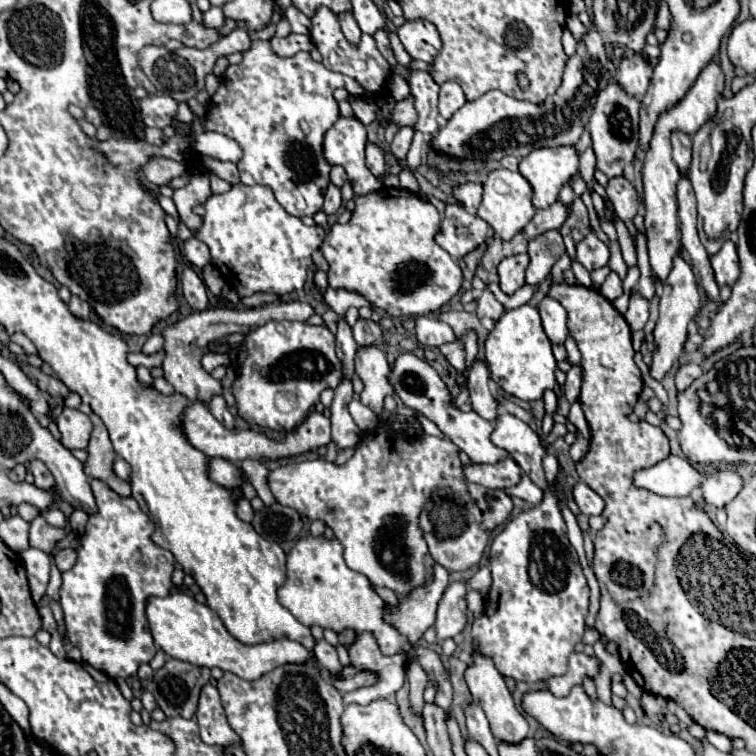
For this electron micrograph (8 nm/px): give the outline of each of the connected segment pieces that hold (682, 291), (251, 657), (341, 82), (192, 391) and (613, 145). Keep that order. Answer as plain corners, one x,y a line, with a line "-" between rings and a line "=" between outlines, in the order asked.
675,258
671,274
663,282
663,294
659,300
659,318
653,330
653,360
651,360
651,376
655,380
663,380
663,376
671,370
671,366
677,362
679,354
685,348
687,338
687,324
695,318
699,308
699,292
697,282
691,266
685,262
685,258
=
173,590
165,598
153,598
147,604
147,620
151,626
151,634
155,644
169,656
177,660
185,660
197,666
221,668
223,672
233,672
243,680
259,680
271,670
285,664
307,664
315,662
311,652
289,638
275,638
271,642
261,644
243,644
233,638
217,612
213,612
207,604
199,604
193,596
181,590
=
253,40
251,48
243,52
241,66
229,66
219,78
219,88
207,106
205,130
221,132
241,146
241,184
269,186
289,214
313,216
323,208
329,186
331,164
323,156
323,138
341,116
333,98
337,88
347,88
353,96
366,96
378,106
383,103
383,99
374,98
359,86
357,80
313,62
309,52
281,58
273,52
269,40
=
279,302
279,304
267,304
261,308
251,308
251,310
229,310
229,308
207,308
203,312
193,312
191,316
167,326
163,330
165,336
165,360
163,360
163,370
165,370
165,380
173,384
173,388
179,394
185,394
189,398
189,402
203,402
209,404
211,398
215,395
223,393
223,387
219,380
215,380
203,366
201,366
201,358
203,356
203,348
209,342
213,342
225,335
233,334
233,332
249,332
269,320
299,320
305,322
307,318
311,318
315,314
315,310
311,308
311,304
307,302
=
611,82
599,96
589,120
589,130
593,138
593,150
597,156
597,168
607,174
607,178
621,176
625,166
633,162
639,136
639,106
641,102
635,96
629,96
625,88
617,82

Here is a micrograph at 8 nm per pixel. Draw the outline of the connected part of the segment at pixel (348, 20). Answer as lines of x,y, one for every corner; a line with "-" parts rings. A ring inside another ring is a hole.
345,12
345,16
339,16
339,24
341,24
341,30
345,34
345,38
357,46
359,40
361,40
361,30
359,30
359,24
353,20
353,16
349,12

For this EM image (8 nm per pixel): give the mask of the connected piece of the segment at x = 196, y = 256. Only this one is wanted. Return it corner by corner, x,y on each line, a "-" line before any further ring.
189,238
189,240
185,242
185,256
187,256
187,260
189,260
193,266
197,266
197,268
203,268
205,264
211,262
211,254
209,254
207,244
203,244
203,242
197,240
197,238

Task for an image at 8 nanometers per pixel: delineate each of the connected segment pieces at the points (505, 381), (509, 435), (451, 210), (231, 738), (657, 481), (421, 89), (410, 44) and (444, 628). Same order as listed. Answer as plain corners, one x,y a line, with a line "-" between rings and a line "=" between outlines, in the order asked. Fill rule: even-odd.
525,304
513,310
505,310
495,328
489,332
483,348
491,380
499,384
507,394
525,402
533,402
543,398
547,388
555,386
557,362
551,352
551,342
543,332
537,308
=
501,412
495,418
495,430
491,442
503,448
517,462
517,466
529,478
533,478
533,482
541,490
547,488
547,480
541,468
541,458
545,456
545,448
541,446
539,436
525,422
511,416
509,412
=
447,204
437,244
453,258
463,258
487,238
489,226
479,216
469,214
461,204
=
211,684
203,686
195,716
197,716
199,730
201,730
201,740
205,744
223,746
223,748
229,748
233,744
241,746
241,738
237,736
237,732
233,732
233,728
227,722
219,692
215,686
=
667,456
651,468
637,470
633,484
661,496
689,496
701,478
703,476
685,458
=
415,70
409,78
409,88
415,96
415,108
419,114
417,130
425,134
435,134
439,130
437,126
437,94
439,94
439,84
433,80
429,72
=
407,20
397,34
415,60
431,62
441,52
441,36
429,20
=
451,582
439,602
437,608
437,638
443,642
445,638
453,638
465,628
467,622
467,604
465,604
467,584
465,582

